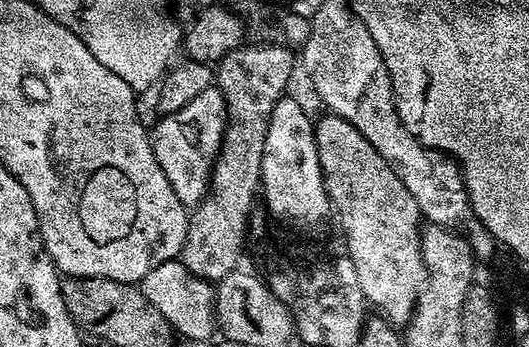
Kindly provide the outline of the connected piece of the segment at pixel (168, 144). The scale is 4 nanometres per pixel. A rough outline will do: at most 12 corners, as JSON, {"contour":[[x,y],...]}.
{"contour":[[221,91],[156,120],[155,160],[186,208],[211,185]]}

